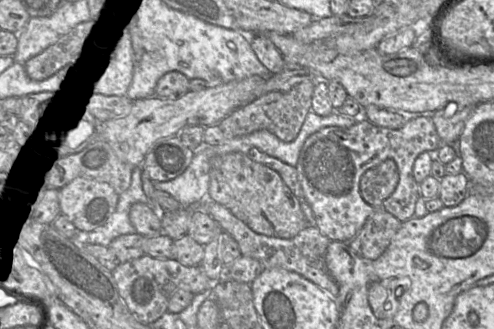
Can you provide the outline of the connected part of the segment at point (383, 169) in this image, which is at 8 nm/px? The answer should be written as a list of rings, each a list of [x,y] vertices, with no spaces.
[[[387,159],[367,170],[361,178],[362,198],[375,209],[393,193],[399,181],[399,173],[394,160]]]

